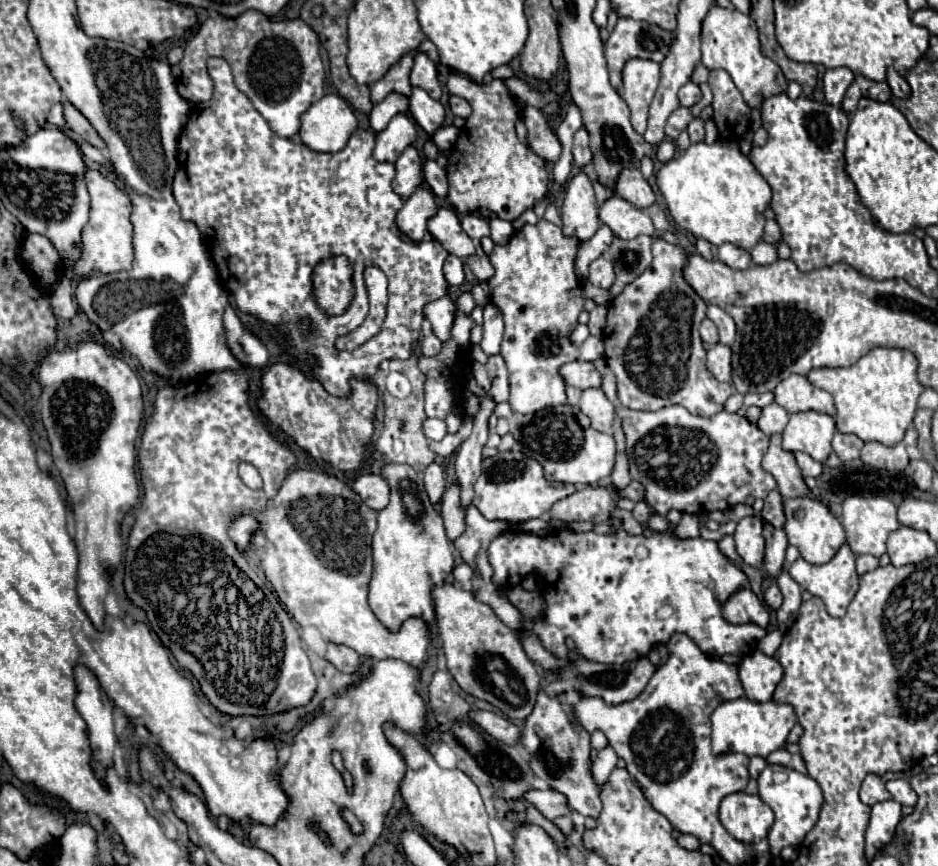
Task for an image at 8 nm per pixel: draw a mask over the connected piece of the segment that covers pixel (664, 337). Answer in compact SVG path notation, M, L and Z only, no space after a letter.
M656 239L652 253L652 265L638 279L626 285L626 289L612 301L608 309L604 345L606 363L618 379L618 401L636 411L658 411L668 405L682 405L694 415L712 417L724 409L724 403L734 389L730 383L720 383L706 369L706 349L698 333L698 327L706 317L706 303L682 277L682 267L686 263L686 251L682 247Z

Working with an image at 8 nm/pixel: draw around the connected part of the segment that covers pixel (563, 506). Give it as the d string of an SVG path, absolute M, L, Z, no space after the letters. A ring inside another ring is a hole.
M584 485L576 489L570 497L556 501L550 509L552 519L560 519L564 523L572 521L590 521L604 523L610 517L614 499L608 487L602 485Z

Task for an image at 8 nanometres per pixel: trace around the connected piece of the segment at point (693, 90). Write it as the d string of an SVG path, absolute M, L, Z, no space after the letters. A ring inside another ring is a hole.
M688 81L688 83L682 85L682 89L678 91L678 99L680 99L680 105L682 105L682 107L692 107L694 103L698 103L698 101L702 99L700 87L694 85L692 81Z

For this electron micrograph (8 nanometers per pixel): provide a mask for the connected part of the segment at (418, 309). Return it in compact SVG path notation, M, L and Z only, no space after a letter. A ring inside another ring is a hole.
M210 57L208 73L214 81L214 93L210 101L194 105L186 123L184 135L190 141L190 147L186 149L186 159L180 163L172 183L174 199L182 209L182 217L194 221L202 231L206 247L212 253L218 269L222 269L226 257L230 273L240 283L228 285L228 291L234 295L238 309L272 325L280 325L282 333L288 335L288 349L294 355L304 361L308 361L312 355L318 357L320 367L312 369L312 375L324 385L324 389L332 395L346 397L350 393L350 377L368 379L376 373L382 359L408 359L414 353L420 337L420 323L424 319L422 307L446 295L448 283L444 279L442 265L448 257L448 251L436 239L416 243L406 239L402 233L396 233L392 227L392 219L396 219L402 197L398 197L392 189L392 179L396 173L394 163L382 163L372 157L372 131L356 129L346 147L338 153L312 151L304 143L278 137L270 129L268 121L254 109L252 101L234 85L234 75L226 59ZM340 253L344 253L354 263L354 281L362 279L360 273L364 267L378 265L388 275L390 299L380 335L372 337L348 355L330 355L330 327L322 327L310 337L302 337L298 335L298 317L324 317L324 311L320 311L312 299L310 275L312 267L324 257Z

